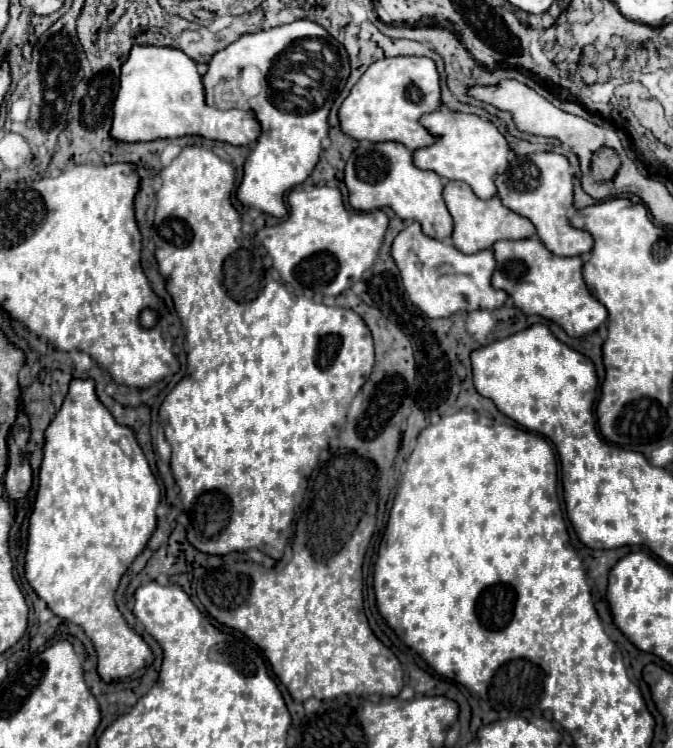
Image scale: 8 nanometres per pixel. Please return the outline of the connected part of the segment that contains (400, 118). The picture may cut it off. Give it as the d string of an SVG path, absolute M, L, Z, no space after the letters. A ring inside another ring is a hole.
M397 56L375 61L355 83L339 109L339 123L345 135L357 141L401 141L415 151L437 141L421 123L421 115L441 107L441 87L435 63L429 57Z

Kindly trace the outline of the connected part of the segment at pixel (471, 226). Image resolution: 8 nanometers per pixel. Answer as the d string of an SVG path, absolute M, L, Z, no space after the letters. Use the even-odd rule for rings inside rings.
M447 181L443 189L443 199L455 221L451 239L453 239L453 245L461 253L479 253L481 249L491 249L493 243L501 239L519 241L519 239L529 239L535 235L535 225L527 217L521 217L515 211L507 209L499 197L491 197L487 201L479 199L473 193L473 189L469 189L469 185L465 185L463 181Z

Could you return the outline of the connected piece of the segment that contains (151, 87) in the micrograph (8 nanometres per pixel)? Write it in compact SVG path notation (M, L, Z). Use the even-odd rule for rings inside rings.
M135 45L131 49L129 59L121 67L121 87L113 111L111 137L129 143L201 135L231 145L253 145L261 135L253 111L221 111L205 103L205 89L197 63L175 47Z

